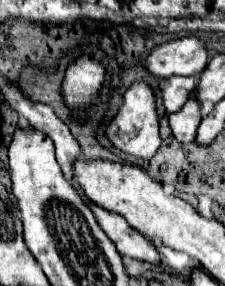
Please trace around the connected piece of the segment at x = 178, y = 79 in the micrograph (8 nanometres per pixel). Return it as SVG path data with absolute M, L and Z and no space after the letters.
M172 76L160 80L160 92L162 92L166 112L180 110L194 94L196 84L198 84L196 76Z

